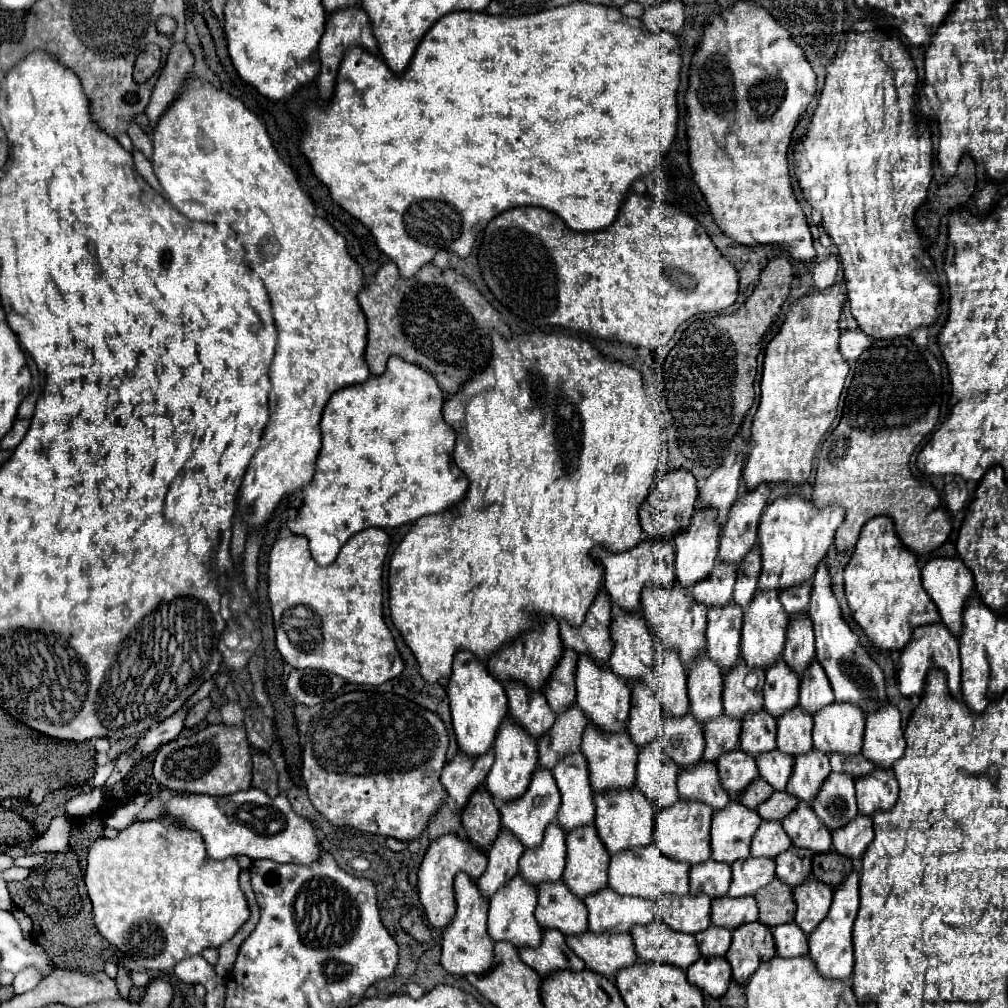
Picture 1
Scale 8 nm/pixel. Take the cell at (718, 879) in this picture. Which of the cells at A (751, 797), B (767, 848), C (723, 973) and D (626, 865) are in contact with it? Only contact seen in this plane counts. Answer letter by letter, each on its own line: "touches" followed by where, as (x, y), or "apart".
A: apart
B: apart
C: apart
D: touches (688, 880)

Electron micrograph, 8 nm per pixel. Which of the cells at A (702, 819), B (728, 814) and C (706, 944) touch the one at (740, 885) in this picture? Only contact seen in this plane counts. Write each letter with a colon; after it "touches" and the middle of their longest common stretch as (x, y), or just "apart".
A: apart
B: touches (740, 859)
C: apart

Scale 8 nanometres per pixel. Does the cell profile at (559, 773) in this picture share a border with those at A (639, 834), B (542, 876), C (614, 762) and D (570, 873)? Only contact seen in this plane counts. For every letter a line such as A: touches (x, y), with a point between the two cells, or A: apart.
A: touches (594, 808)
B: touches (560, 828)
C: touches (587, 772)
D: touches (580, 827)

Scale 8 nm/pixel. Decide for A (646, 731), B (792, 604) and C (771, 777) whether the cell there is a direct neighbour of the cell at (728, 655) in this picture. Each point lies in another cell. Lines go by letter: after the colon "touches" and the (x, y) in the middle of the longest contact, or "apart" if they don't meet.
A: apart
B: apart
C: apart

